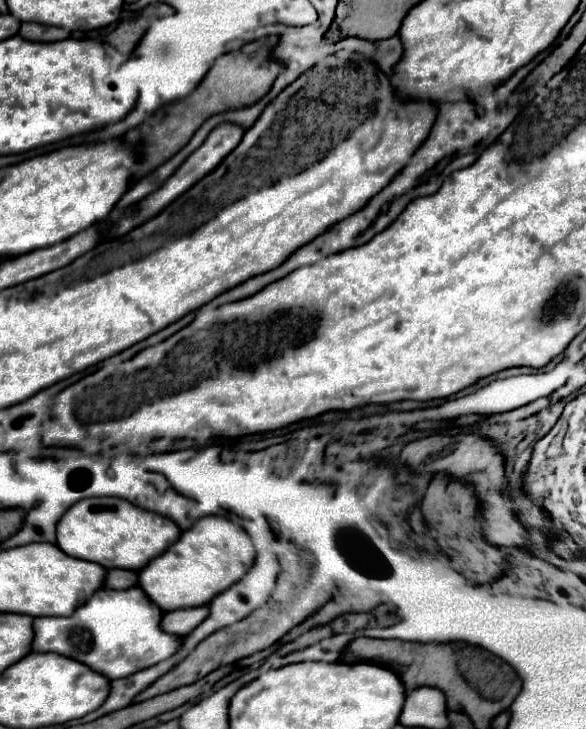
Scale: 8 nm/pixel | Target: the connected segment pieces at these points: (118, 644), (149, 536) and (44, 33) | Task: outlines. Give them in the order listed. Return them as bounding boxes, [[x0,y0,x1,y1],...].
[[33,586,181,680],[57,498,181,570],[19,24,71,42]]

